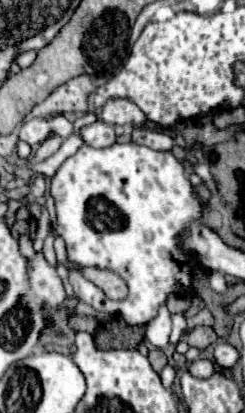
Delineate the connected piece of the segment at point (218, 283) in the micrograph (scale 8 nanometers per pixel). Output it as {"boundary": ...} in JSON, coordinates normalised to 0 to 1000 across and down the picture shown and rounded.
{"boundary":[[[865,656],[857,671],[849,671],[849,685],[857,685],[857,700],[882,705],[882,709],[922,705],[922,680],[914,680],[914,666],[898,656]]]}

